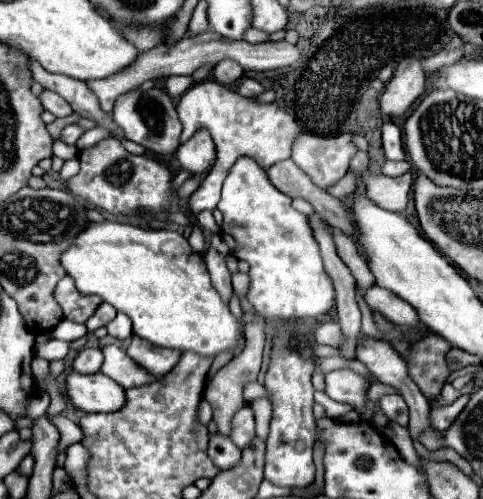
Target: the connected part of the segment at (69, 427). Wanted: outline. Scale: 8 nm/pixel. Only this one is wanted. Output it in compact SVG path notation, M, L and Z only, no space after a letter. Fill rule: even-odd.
M61 416L61 418L57 418L53 424L55 424L55 426L59 428L59 432L61 432L61 448L59 448L59 450L63 450L63 448L69 446L69 444L75 444L75 442L81 442L81 440L83 440L83 430L81 430L75 422L71 422L69 418Z

